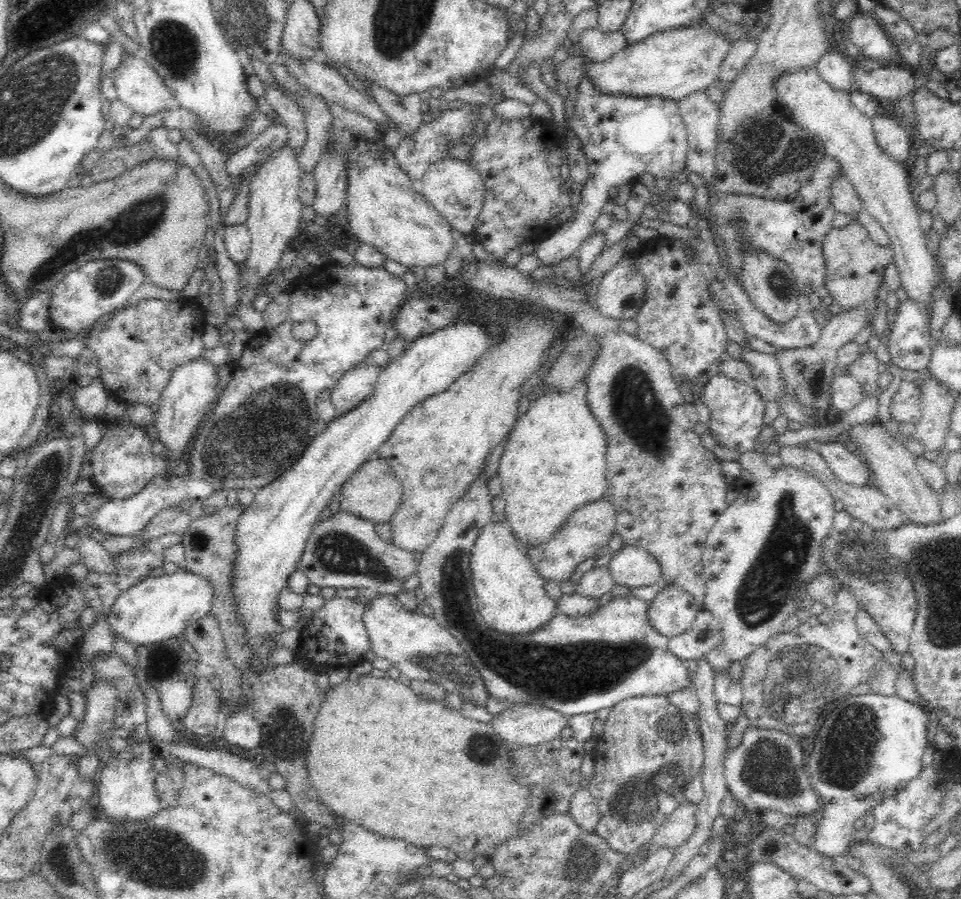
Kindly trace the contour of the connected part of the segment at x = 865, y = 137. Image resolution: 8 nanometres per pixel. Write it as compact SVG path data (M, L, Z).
M816 65L808 68L786 71L774 80L776 91L776 103L784 105L790 112L790 120L801 126L804 130L815 134L825 146L825 154L832 157L841 167L848 181L854 185L854 189L863 202L864 208L883 226L890 237L892 250L894 251L894 264L900 277L900 286L905 288L908 299L918 303L931 303L933 300L933 288L935 287L935 270L933 258L926 249L924 233L919 226L918 205L912 199L912 193L908 187L910 176L908 167L886 154L876 142L876 135L870 117L864 115L864 111L856 109L851 104L850 94L842 90L835 90L832 86L818 75Z

